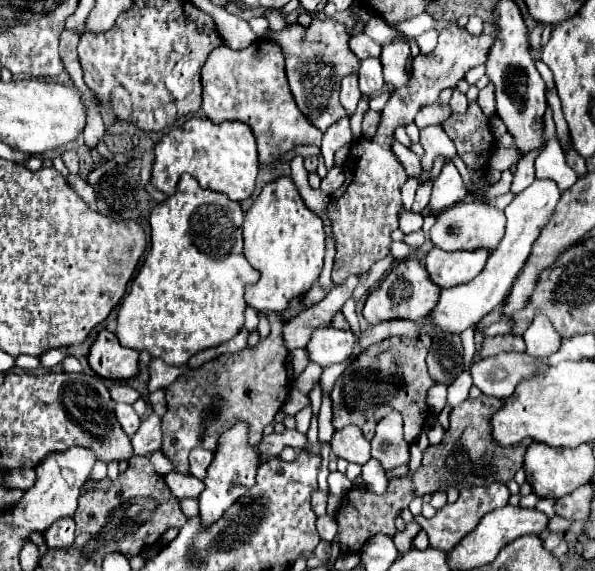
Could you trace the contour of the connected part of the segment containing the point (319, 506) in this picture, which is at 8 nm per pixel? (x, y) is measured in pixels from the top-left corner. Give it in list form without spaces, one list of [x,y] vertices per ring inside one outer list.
[[[315,491],[313,493],[313,499],[311,499],[311,505],[313,505],[313,511],[321,517],[327,513],[327,495],[321,493],[321,491]]]

